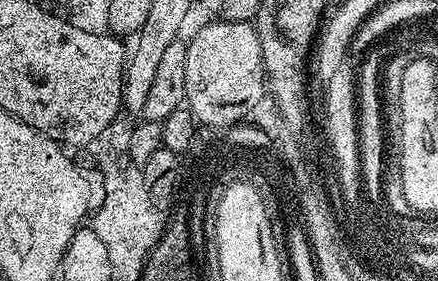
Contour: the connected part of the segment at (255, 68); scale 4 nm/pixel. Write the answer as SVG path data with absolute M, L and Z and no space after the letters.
M217 21L200 27L186 42L185 105L188 110L197 110L195 123L234 126L262 106L262 93L268 90L266 69L258 31L250 22Z

